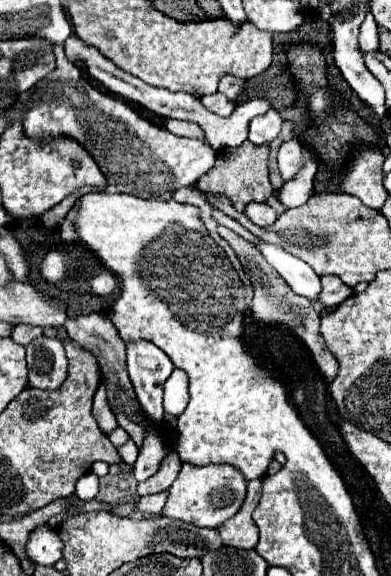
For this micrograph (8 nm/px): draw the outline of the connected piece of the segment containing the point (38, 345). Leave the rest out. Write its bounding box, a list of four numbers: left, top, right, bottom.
[26,337,68,391]

